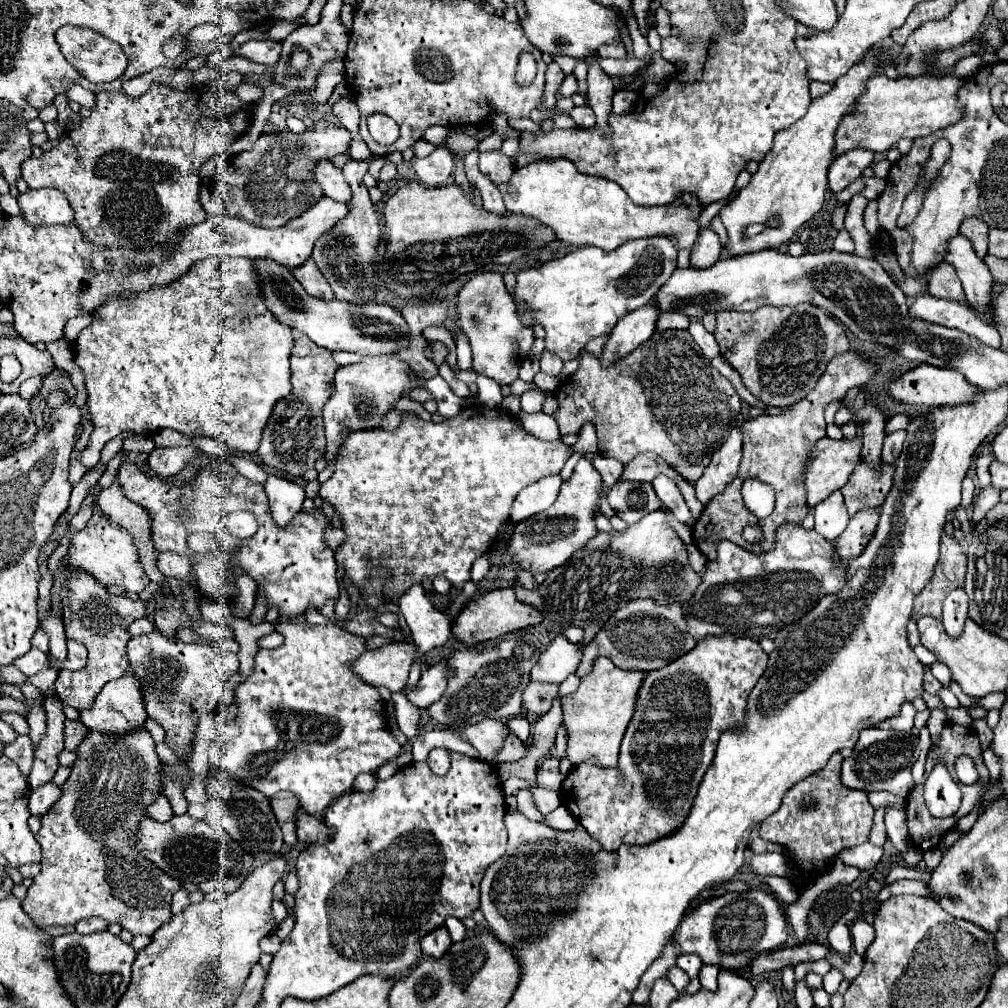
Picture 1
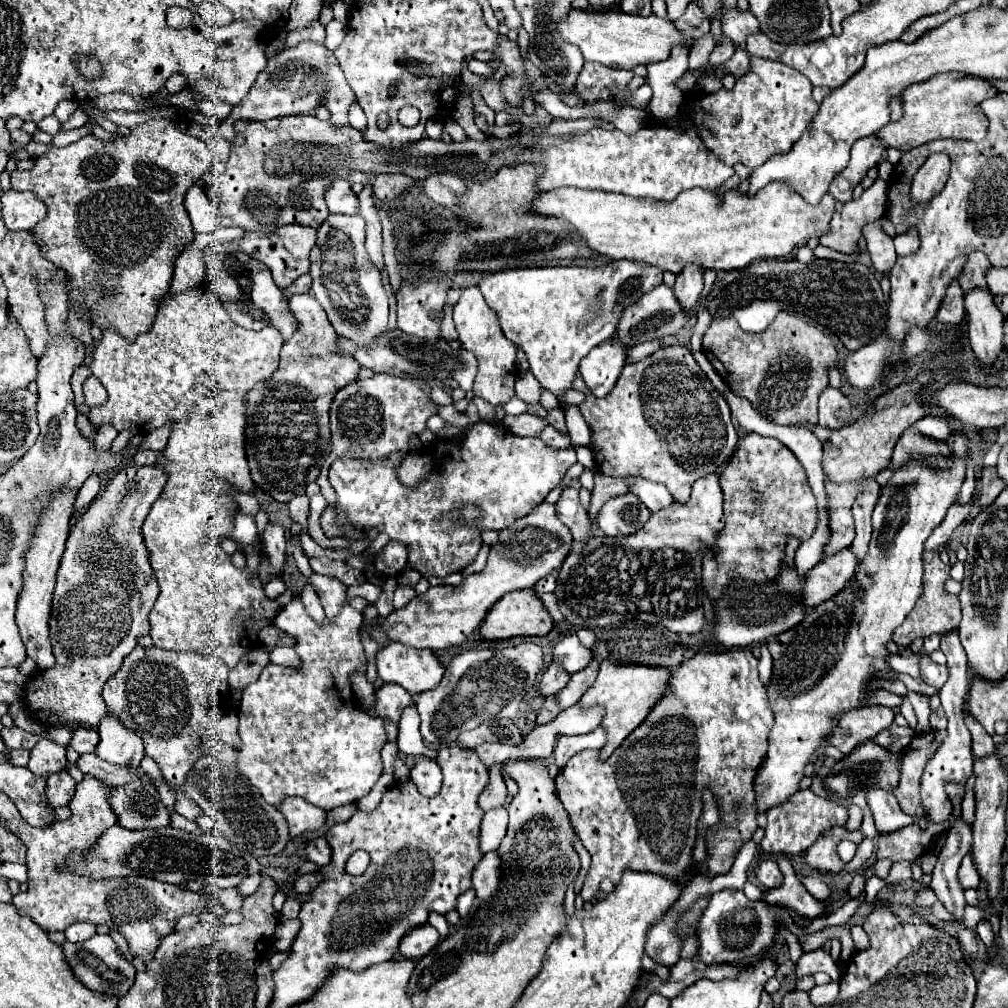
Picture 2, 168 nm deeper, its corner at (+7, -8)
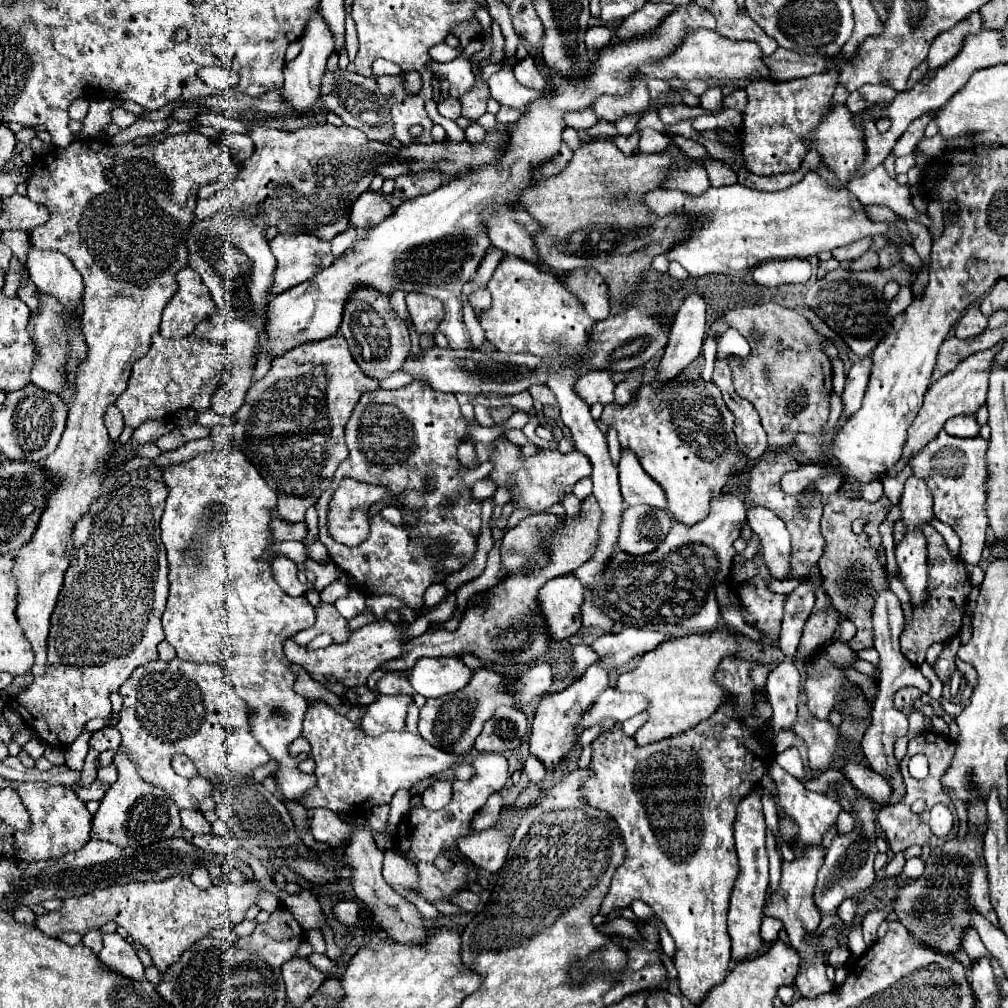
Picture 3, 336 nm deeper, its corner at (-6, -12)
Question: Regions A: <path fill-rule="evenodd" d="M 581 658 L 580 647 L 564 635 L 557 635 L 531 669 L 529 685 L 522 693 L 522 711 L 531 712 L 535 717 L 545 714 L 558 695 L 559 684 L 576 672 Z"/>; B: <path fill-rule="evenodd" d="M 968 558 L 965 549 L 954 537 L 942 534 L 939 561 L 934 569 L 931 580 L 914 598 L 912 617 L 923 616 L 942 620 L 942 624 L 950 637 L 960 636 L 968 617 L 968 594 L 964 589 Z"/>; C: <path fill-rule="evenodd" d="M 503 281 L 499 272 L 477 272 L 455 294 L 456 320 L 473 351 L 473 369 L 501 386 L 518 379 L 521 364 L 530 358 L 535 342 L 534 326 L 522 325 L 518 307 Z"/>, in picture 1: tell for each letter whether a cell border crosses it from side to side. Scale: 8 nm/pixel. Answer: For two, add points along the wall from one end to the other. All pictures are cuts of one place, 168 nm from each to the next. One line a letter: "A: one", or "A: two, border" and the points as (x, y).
A: two, border (530, 682), (555, 682), (558, 685)
B: two, border (963, 587), (957, 586), (945, 596), (941, 606), (940, 619)
C: one

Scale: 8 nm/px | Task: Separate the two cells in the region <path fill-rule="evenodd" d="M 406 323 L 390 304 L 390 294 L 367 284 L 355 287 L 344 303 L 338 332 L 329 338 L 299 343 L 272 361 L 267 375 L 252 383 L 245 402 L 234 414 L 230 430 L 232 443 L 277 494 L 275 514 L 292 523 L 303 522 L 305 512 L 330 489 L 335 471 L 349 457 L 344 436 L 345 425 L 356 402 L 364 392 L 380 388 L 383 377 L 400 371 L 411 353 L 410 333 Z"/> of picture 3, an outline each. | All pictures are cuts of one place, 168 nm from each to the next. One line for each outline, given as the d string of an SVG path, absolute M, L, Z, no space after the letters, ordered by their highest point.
M367 284L355 287L344 303L342 321L338 332L347 339L349 351L365 374L378 381L400 371L403 361L411 353L410 333L406 323L390 304L390 294Z
M341 332L286 350L272 361L271 369L262 380L252 383L243 406L232 416L234 423L230 430L233 435L230 437L234 446L243 452L277 494L275 514L287 522L304 521L305 512L330 489L339 464L349 457L344 430L356 402L364 392L378 388L380 381L363 372Z

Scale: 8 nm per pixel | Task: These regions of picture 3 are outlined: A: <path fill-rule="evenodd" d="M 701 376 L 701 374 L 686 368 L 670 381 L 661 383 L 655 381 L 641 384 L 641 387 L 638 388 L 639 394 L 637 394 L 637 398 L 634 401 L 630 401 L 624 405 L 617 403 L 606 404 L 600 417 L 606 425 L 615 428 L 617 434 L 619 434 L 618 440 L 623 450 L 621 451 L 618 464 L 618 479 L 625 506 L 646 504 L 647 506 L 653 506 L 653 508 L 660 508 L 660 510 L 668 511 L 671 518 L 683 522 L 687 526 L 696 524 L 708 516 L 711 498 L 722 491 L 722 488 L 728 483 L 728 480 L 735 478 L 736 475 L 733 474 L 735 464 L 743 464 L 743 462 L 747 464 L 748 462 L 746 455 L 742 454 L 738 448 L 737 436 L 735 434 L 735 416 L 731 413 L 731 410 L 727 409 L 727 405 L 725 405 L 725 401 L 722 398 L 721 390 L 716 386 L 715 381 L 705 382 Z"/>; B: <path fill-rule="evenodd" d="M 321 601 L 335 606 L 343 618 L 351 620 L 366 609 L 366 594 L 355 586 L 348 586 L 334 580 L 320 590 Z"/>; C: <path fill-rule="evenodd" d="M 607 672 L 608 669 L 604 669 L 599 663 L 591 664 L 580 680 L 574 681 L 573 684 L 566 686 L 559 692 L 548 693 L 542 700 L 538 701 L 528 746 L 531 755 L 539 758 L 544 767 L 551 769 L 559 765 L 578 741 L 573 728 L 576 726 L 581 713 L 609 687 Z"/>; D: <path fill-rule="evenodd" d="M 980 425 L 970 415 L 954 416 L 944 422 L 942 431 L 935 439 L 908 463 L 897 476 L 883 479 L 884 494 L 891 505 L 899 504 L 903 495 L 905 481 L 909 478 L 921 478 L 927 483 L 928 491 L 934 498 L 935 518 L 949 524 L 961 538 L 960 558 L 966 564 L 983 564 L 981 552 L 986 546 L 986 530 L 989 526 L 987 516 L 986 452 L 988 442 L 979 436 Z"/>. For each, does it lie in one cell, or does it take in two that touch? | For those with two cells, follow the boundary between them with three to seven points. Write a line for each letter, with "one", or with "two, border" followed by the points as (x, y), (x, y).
A: two, border (623, 450), (628, 449), (662, 488), (667, 500), (667, 510)
B: two, border (351, 586), (350, 590), (334, 604)
C: one
D: two, border (942, 431), (957, 437), (973, 437), (978, 435)

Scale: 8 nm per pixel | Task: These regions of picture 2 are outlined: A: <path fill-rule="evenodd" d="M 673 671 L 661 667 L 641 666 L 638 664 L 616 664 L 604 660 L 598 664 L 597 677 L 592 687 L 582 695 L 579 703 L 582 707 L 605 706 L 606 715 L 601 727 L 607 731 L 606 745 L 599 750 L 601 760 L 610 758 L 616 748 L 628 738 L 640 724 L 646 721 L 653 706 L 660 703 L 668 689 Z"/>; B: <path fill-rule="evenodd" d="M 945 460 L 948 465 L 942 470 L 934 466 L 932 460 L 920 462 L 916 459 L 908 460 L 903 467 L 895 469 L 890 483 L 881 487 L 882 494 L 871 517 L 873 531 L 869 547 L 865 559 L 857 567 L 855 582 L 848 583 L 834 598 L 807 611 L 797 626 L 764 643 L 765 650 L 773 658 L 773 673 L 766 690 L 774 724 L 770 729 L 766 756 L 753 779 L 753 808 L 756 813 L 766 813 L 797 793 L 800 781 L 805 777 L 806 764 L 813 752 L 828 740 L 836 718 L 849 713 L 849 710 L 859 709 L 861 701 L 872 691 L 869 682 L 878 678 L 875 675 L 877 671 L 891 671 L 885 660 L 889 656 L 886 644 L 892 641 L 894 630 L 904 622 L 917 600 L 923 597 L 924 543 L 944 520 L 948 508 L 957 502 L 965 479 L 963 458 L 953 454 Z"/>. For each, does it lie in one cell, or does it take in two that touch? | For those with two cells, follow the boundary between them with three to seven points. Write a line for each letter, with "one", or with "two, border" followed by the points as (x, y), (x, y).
A: one
B: one

